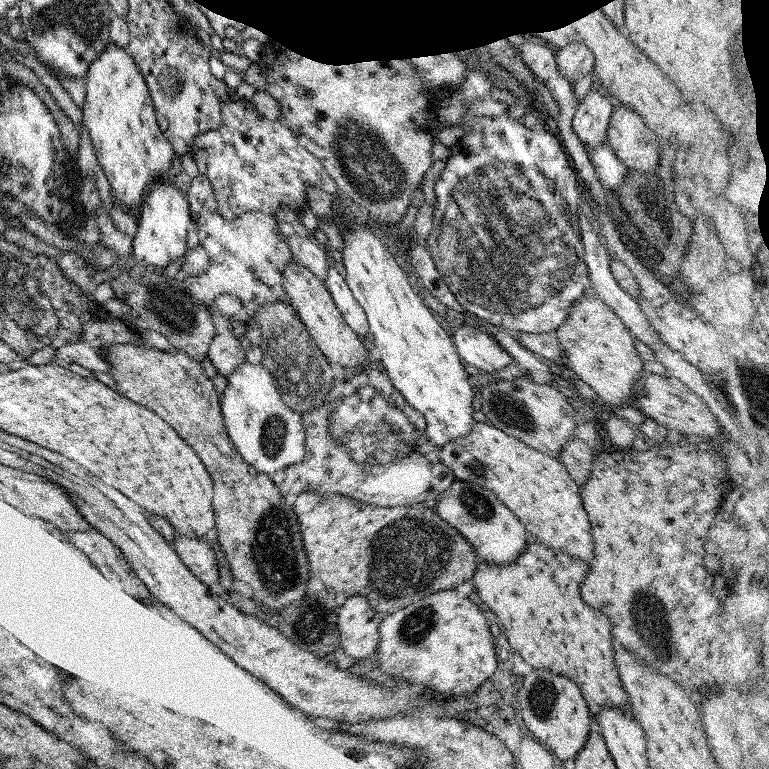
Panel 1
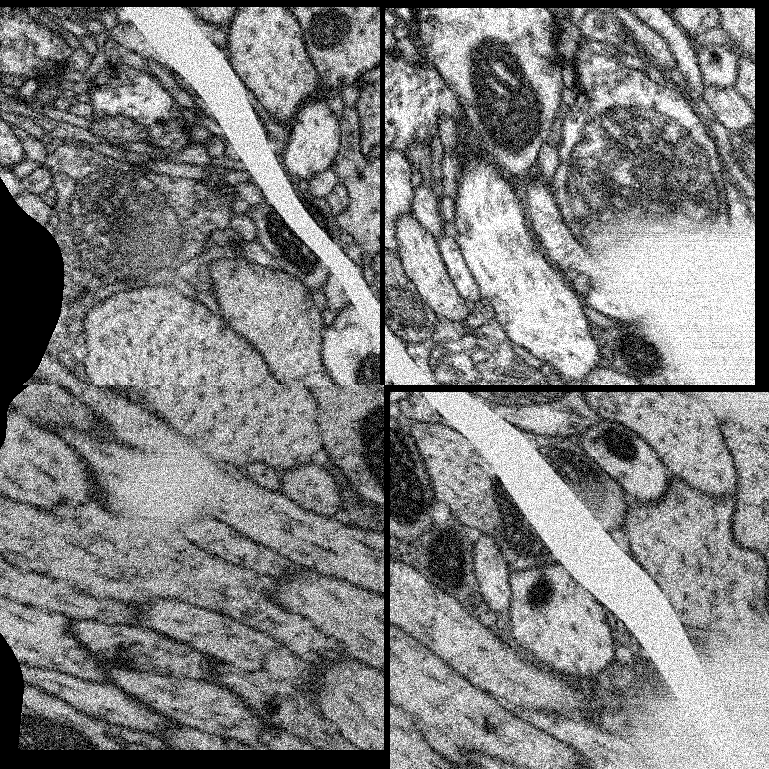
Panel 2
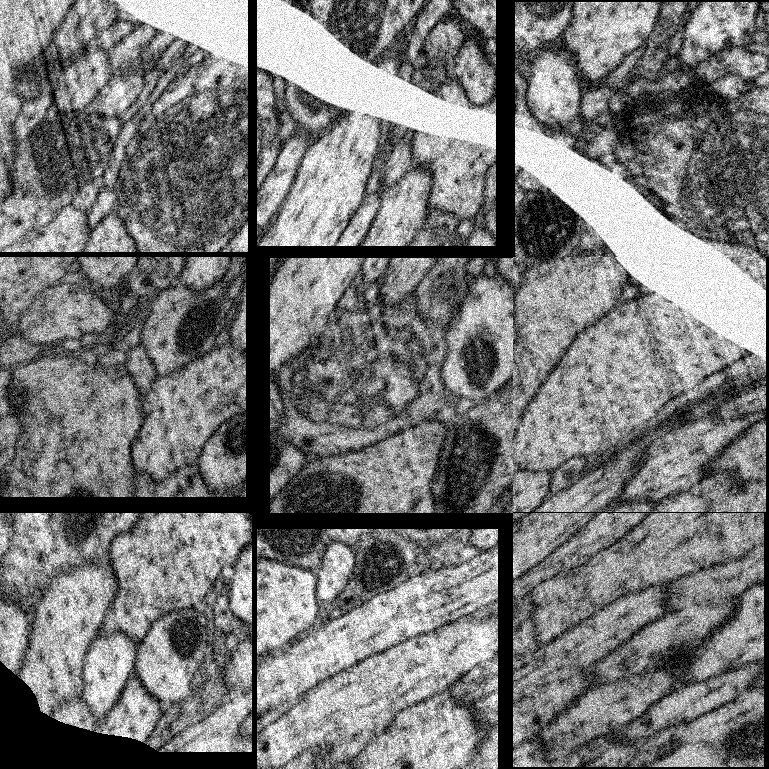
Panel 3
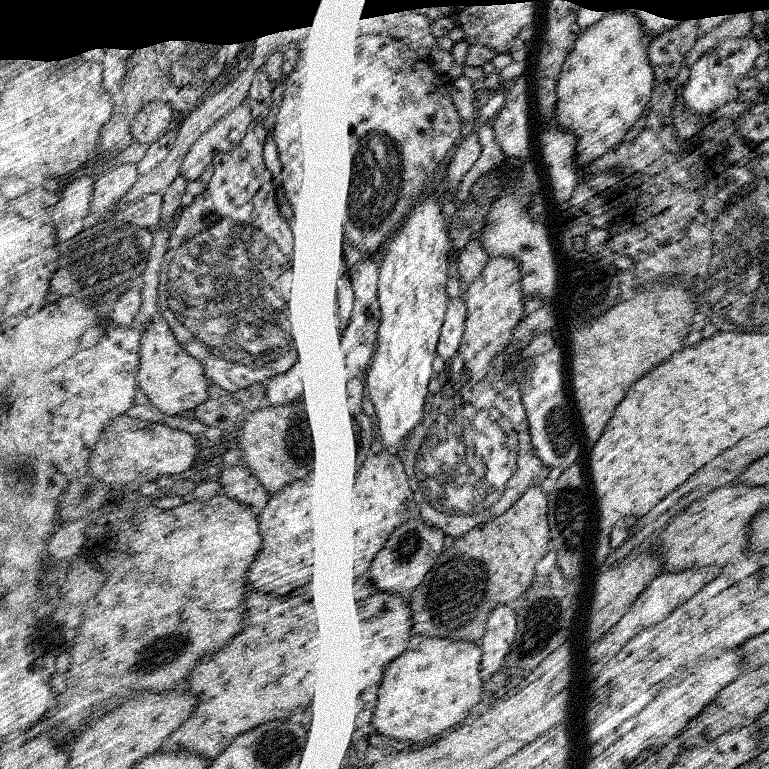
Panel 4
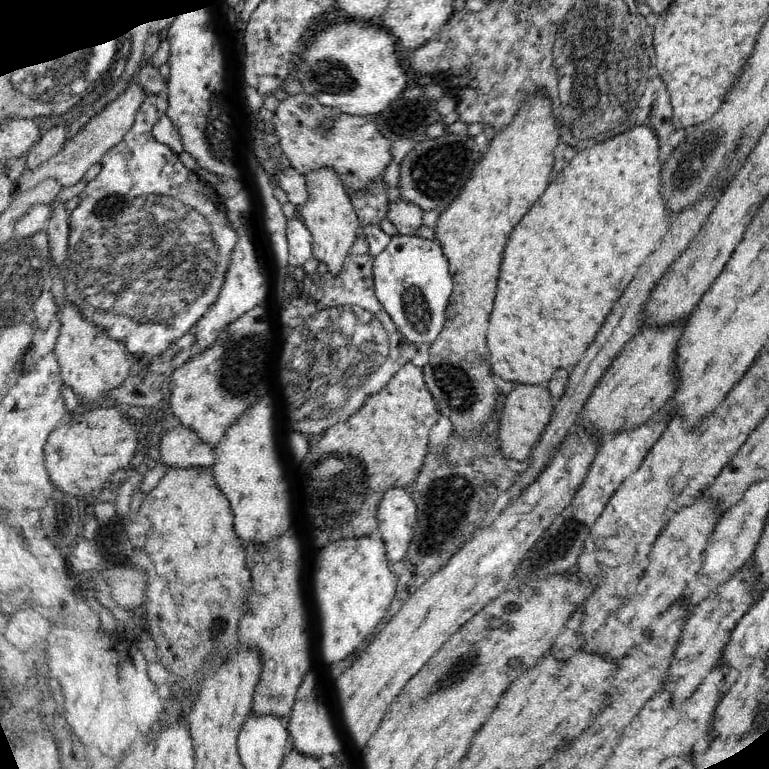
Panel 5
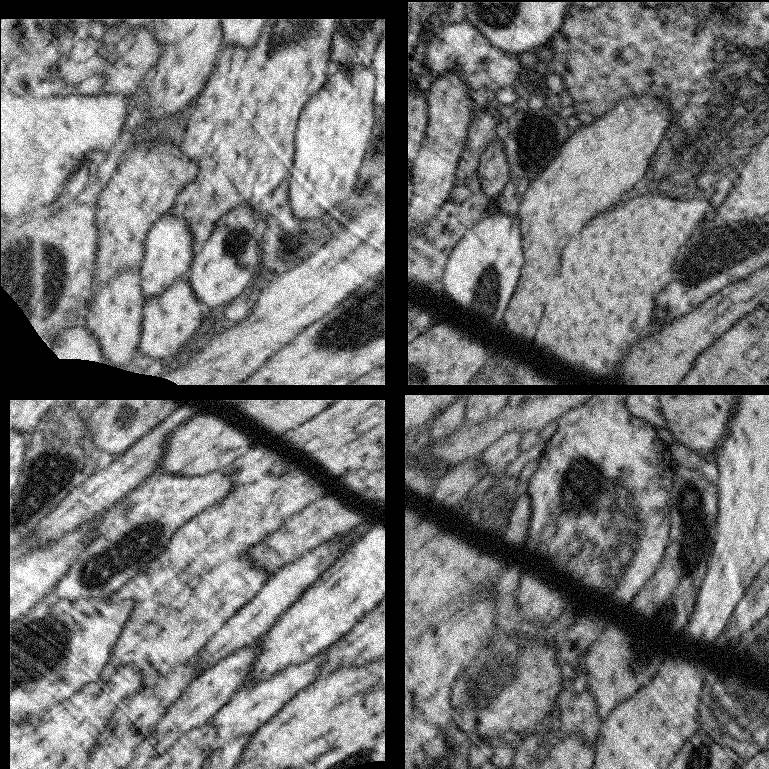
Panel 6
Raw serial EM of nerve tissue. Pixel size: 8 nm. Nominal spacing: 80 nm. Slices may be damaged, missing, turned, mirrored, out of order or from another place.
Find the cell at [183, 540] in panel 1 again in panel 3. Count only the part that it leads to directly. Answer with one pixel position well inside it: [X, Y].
[521, 495]

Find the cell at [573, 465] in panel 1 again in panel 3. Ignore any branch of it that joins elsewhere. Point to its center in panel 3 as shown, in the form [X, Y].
[139, 365]

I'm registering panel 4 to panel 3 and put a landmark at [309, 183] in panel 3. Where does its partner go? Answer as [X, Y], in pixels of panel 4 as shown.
[392, 305]

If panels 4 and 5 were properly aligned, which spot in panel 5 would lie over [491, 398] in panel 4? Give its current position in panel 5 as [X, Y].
[351, 297]

